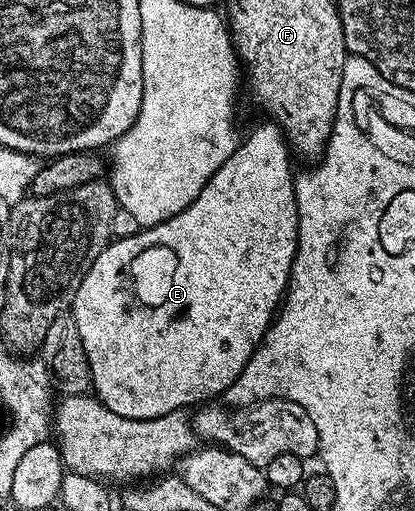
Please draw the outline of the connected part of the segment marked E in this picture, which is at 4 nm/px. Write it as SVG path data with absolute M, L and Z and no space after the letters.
M264 122L264 123L265 123L265 124L261 124L261 125L259 125L259 126L258 126L258 128L257 128L257 129L255 129L255 130L254 130L254 132L253 132L253 133L251 133L251 134L250 134L250 136L249 136L249 137L247 137L247 138L246 138L246 140L245 140L245 137L244 137L244 139L242 139L242 140L241 140L241 141L240 141L240 143L238 143L238 145L237 145L237 148L236 148L236 149L235 149L235 150L234 150L234 152L233 152L233 153L232 153L232 154L231 154L231 158L227 158L227 162L223 162L223 166L219 166L219 170L215 170L215 174L214 174L214 175L213 175L213 177L211 177L211 178L210 178L210 179L209 179L209 180L208 180L208 182L206 182L206 184L205 184L205 185L204 185L204 186L203 186L203 190L199 190L199 198L195 198L195 202L191 202L191 206L187 206L187 210L183 210L183 211L182 211L182 212L180 212L180 213L179 213L179 214L175 214L175 218L171 218L171 219L170 219L170 220L168 220L168 221L167 221L167 222L163 222L163 223L162 223L162 224L156 224L156 225L155 225L155 226L151 226L151 227L150 227L150 228L141 228L141 229L140 229L140 230L137 230L137 233L135 233L135 234L134 234L134 236L125 236L125 237L123 237L123 238L122 238L122 240L117 240L117 239L114 239L114 240L113 240L113 241L112 241L112 242L111 242L111 243L109 243L109 245L107 245L107 247L105 247L105 249L104 249L104 250L103 250L103 251L102 251L102 252L101 252L101 253L100 253L100 254L99 254L99 258L95 258L95 262L91 262L91 270L87 270L87 274L86 274L86 275L85 275L85 277L84 277L84 278L83 278L83 282L79 282L79 290L78 290L78 291L77 291L77 292L76 292L76 294L75 294L75 295L74 295L74 296L73 296L73 302L72 302L72 305L71 305L71 313L72 313L72 314L73 314L73 316L74 316L74 320L75 320L75 324L76 324L76 325L77 325L77 327L78 327L78 336L79 336L79 338L81 338L81 339L82 339L82 344L83 344L83 350L85 350L85 351L86 351L86 356L87 356L87 362L89 362L89 363L90 363L90 378L91 378L91 380L92 380L92 385L91 385L91 388L92 388L92 391L93 391L93 392L94 392L94 393L95 393L95 395L96 395L96 397L97 397L97 399L98 399L98 400L100 400L100 401L101 401L101 404L102 404L102 406L104 406L104 407L105 407L105 408L106 408L106 409L107 409L107 410L111 410L111 411L112 411L112 412L114 412L114 413L115 413L115 414L119 414L119 415L120 415L120 416L122 416L122 417L123 417L123 418L131 418L131 419L132 419L132 420L150 420L150 419L151 419L151 418L159 418L159 417L160 417L160 416L166 416L166 415L167 415L167 414L171 414L171 413L172 413L172 412L181 412L181 411L182 411L182 410L185 410L185 407L187 407L187 406L188 406L188 404L197 404L197 403L198 403L198 404L197 404L197 405L200 405L200 404L201 404L201 403L202 403L202 402L205 402L205 401L201 401L201 402L200 402L200 400L205 400L205 399L207 399L207 398L208 398L208 396L217 396L217 397L220 397L220 396L221 396L221 395L222 395L222 394L224 394L224 393L225 393L225 391L227 391L227 390L228 390L228 388L229 388L229 387L230 387L230 386L231 386L231 382L235 382L235 378L239 378L239 374L240 374L240 373L241 373L241 371L242 371L242 370L243 370L243 366L247 366L247 362L248 362L248 361L249 361L249 359L250 359L250 358L251 358L251 354L252 354L252 353L253 353L253 351L254 351L254 350L256 350L256 349L257 349L257 345L258 345L258 344L260 344L260 343L261 343L261 339L262 339L262 338L263 338L263 337L265 337L265 331L267 331L267 329L268 329L268 328L269 328L269 326L270 326L270 324L272 324L272 323L273 323L273 321L274 321L274 319L275 319L275 313L276 313L276 312L277 312L277 311L278 311L278 308L279 308L279 305L280 305L280 304L281 304L281 303L282 303L282 300L283 300L283 297L284 297L284 295L285 295L285 293L286 293L286 291L287 291L287 289L288 289L288 287L289 287L289 275L290 275L290 274L291 274L291 270L292 270L292 269L293 269L293 259L294 259L294 258L295 258L295 254L296 254L296 253L297 253L297 231L298 231L298 230L299 230L299 214L298 214L298 213L297 213L297 195L296 195L296 194L295 194L295 190L294 190L294 189L293 189L293 181L294 181L294 179L295 179L295 172L294 172L294 169L292 169L292 170L291 170L291 169L289 169L289 156L290 156L290 157L291 157L291 149L290 149L290 147L289 147L289 145L288 145L288 143L287 143L287 141L286 141L286 138L285 138L285 134L284 134L284 132L282 132L282 131L281 131L281 129L280 129L280 128L278 128L278 127L277 127L277 125L276 125L276 124L274 124L274 123L272 123L272 122Z

